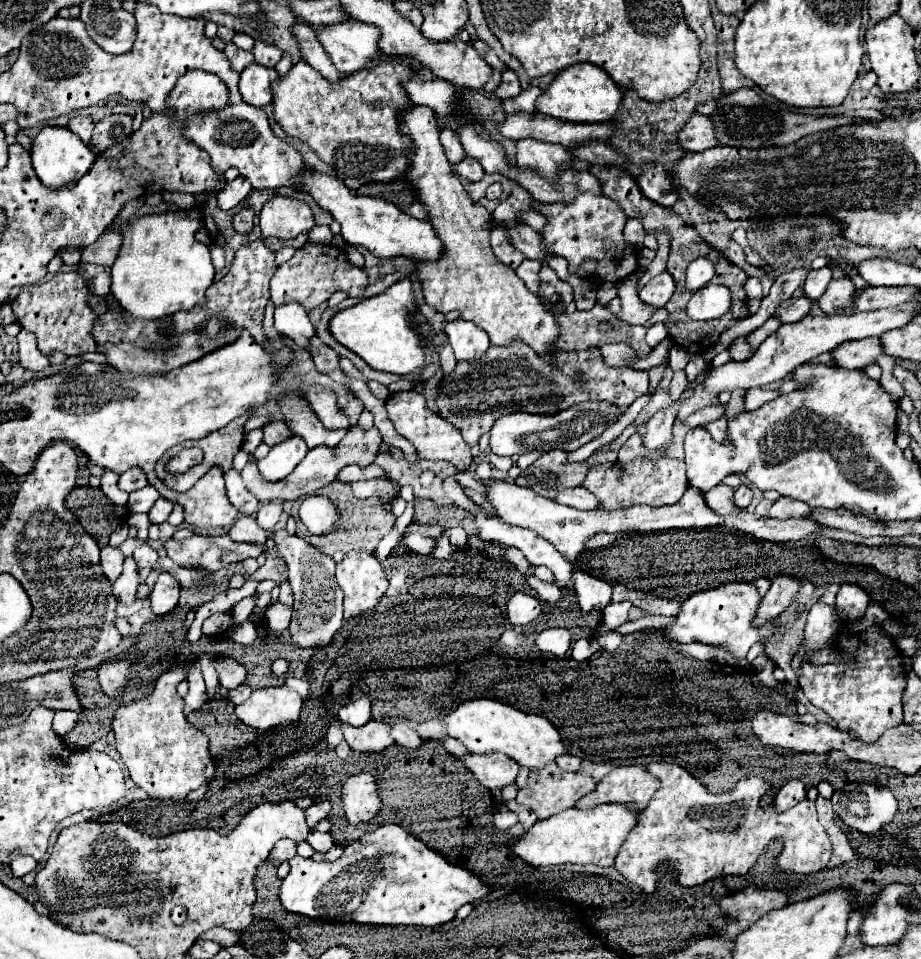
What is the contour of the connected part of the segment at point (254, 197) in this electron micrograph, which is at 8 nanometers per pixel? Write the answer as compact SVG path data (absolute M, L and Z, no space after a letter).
M254 190L254 192L250 192L246 198L244 198L244 202L240 204L240 208L242 206L250 206L250 208L256 208L256 218L255 221L259 221L259 212L258 206L262 206L264 204L264 200L268 200L272 196L272 192L268 192L268 190Z

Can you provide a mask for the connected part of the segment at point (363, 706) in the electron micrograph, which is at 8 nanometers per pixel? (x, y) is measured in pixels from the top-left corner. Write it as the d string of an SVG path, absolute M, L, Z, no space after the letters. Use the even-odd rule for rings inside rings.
M360 698L360 700L354 700L346 706L342 706L338 710L338 718L346 724L352 724L352 726L362 726L366 724L368 720L372 720L372 712L370 712L370 700L368 698Z

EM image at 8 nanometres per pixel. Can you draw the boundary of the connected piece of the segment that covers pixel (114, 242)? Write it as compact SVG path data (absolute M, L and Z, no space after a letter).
M108 230L94 244L90 244L88 248L82 250L80 264L94 262L94 264L102 264L102 266L112 266L118 258L120 246L122 246L122 234Z

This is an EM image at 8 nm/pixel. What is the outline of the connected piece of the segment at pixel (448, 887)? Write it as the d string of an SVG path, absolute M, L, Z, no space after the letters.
M384 824L380 828L376 828L374 832L368 832L364 834L362 838L350 842L348 846L344 846L344 852L338 860L334 862L316 862L316 860L306 860L302 856L294 856L290 860L290 874L282 880L282 886L280 886L280 902L282 906L288 910L288 912L294 912L294 914L302 914L302 916L310 916L310 918L316 918L316 920L336 920L336 922L358 922L358 924L388 924L388 926L424 926L424 928L432 928L432 926L440 926L440 924L446 924L450 920L456 918L456 912L464 906L464 904L474 904L474 902L482 902L484 898L488 898L492 894L492 888L488 884L484 884L480 880L478 874L462 868L462 866L456 866L456 864L450 864L442 854L438 854L436 850L428 848L426 844L422 844L418 838L414 838L412 834L408 834L404 828L400 828L398 824Z

